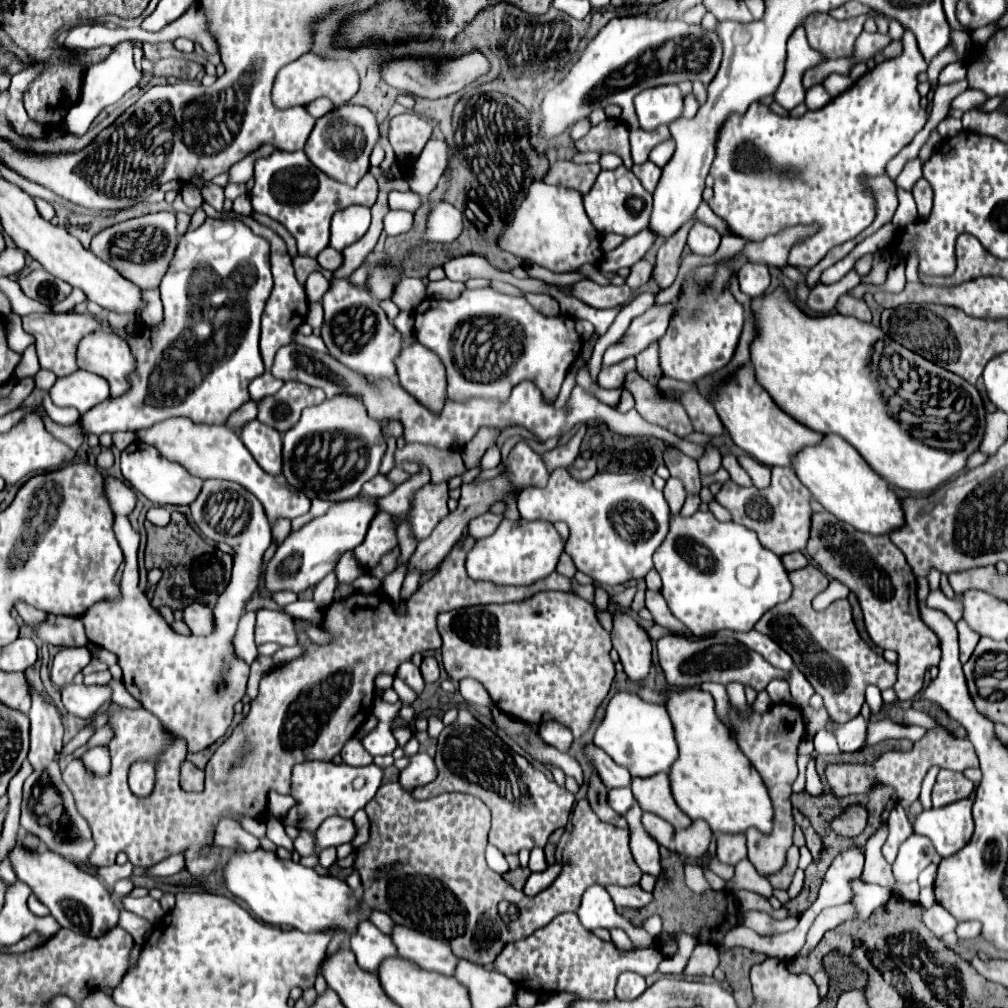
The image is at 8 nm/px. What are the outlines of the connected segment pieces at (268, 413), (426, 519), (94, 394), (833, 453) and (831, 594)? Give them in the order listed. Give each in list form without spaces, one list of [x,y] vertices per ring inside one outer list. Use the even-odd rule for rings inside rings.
[[[288,381],[276,395],[264,397],[260,401],[258,419],[280,433],[286,433],[298,423],[302,409],[318,405],[324,399],[326,395],[322,389],[308,387],[300,381]]]
[[[454,477],[448,481],[448,485],[446,483],[438,483],[438,485],[428,483],[416,491],[408,519],[412,523],[412,531],[418,541],[426,539],[432,533],[432,529],[436,527],[436,521],[440,521],[440,517],[448,515],[448,505],[446,505],[448,487],[456,489],[460,485],[462,485],[460,477]]]
[[[74,371],[72,375],[56,379],[48,393],[54,405],[74,407],[80,411],[80,415],[110,397],[108,383],[102,377],[84,371]]]
[[[826,433],[818,445],[800,449],[792,457],[792,469],[802,485],[808,487],[812,497],[826,511],[840,517],[840,521],[850,523],[870,535],[890,533],[892,529],[902,527],[904,513],[892,487],[878,473],[874,473],[874,469],[860,457],[860,453],[842,437]]]
[[[830,581],[830,585],[828,585],[828,589],[822,593],[822,595],[818,595],[818,603],[816,603],[816,607],[824,607],[824,603],[828,605],[828,603],[832,603],[832,601],[836,601],[836,599],[846,599],[848,597],[848,593],[850,593],[850,589],[844,585],[844,583],[838,583],[838,581]]]

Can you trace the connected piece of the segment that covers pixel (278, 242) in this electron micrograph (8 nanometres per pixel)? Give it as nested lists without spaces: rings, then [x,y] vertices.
[[[238,217],[238,219],[244,221],[256,235],[268,239],[270,247],[272,247],[272,251],[270,251],[270,263],[272,263],[272,275],[274,275],[274,289],[272,289],[272,295],[268,297],[266,309],[262,313],[262,333],[260,333],[260,353],[262,353],[266,369],[270,369],[272,361],[274,361],[274,355],[276,355],[276,349],[280,349],[280,345],[292,343],[292,333],[304,323],[306,313],[308,313],[308,299],[306,299],[304,287],[294,277],[292,257],[288,255],[282,237],[278,237],[270,227],[260,225],[252,217]]]

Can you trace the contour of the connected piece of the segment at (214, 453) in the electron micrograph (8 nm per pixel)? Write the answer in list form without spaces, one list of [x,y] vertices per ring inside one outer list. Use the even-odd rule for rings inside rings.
[[[184,417],[168,419],[158,425],[152,425],[150,429],[136,431],[136,437],[160,451],[162,457],[166,457],[172,463],[182,465],[190,475],[196,475],[200,479],[228,479],[244,485],[250,493],[258,497],[258,501],[264,505],[266,515],[272,521],[278,517],[294,519],[298,515],[304,515],[310,511],[310,499],[292,489],[284,475],[268,475],[260,465],[254,461],[254,457],[248,453],[244,443],[238,439],[234,431],[230,431],[226,425],[208,425],[208,423],[192,423]]]

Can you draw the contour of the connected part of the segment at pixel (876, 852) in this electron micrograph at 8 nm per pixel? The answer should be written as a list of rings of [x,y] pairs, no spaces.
[[[882,825],[866,841],[866,865],[862,871],[862,881],[892,887],[892,883],[894,883],[892,867],[884,861],[884,857],[880,853],[886,837],[888,837],[888,825]]]

